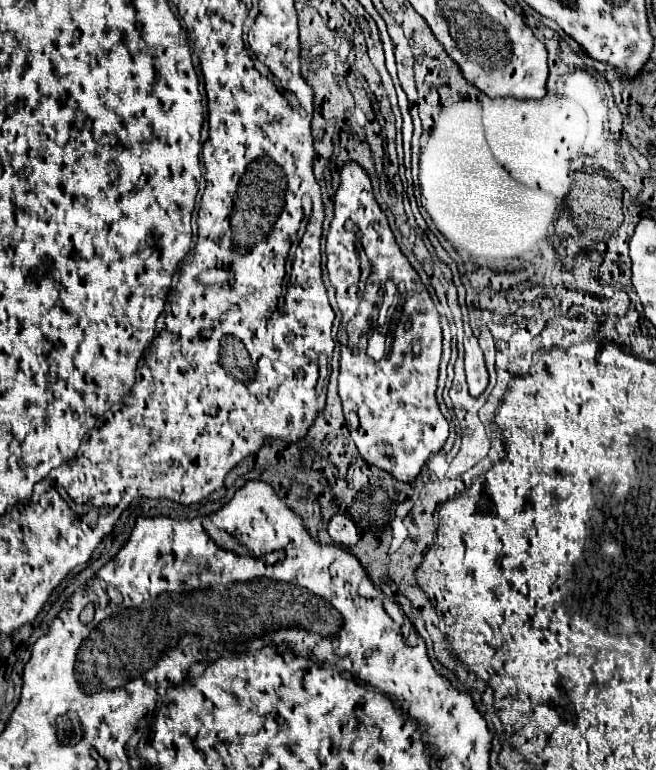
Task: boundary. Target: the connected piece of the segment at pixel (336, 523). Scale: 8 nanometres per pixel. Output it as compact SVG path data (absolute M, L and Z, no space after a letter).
M335 515L329 523L329 535L339 545L355 545L357 543L357 529L345 515Z

